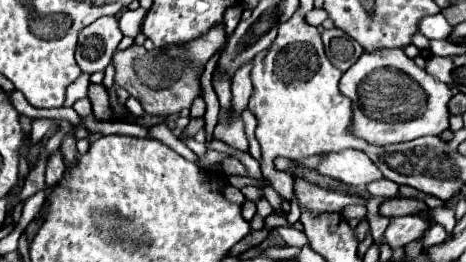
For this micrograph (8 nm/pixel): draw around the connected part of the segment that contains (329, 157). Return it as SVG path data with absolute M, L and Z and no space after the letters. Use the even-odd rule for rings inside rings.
M340 150L326 154L316 170L332 180L354 188L364 188L370 182L382 178L376 164L360 150Z

